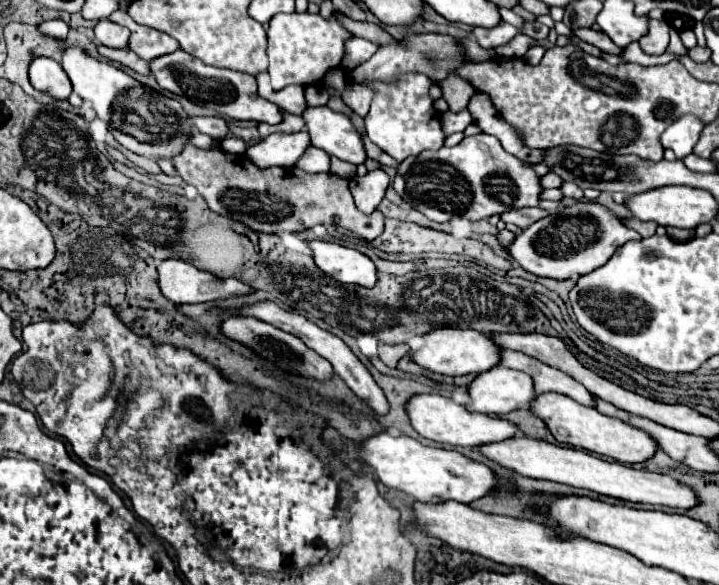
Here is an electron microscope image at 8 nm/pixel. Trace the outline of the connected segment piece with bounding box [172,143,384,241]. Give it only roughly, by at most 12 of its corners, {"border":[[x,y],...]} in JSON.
{"border":[[248,155],[172,157],[208,207],[254,231],[340,225],[366,241],[384,215],[360,213],[348,181]]}

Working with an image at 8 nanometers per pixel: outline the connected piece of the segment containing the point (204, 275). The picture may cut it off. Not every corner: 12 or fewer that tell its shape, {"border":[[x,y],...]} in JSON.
{"border":[[182,259],[158,265],[160,289],[176,305],[250,295]]}

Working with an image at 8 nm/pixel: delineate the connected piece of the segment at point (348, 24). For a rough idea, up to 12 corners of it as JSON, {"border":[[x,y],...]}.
{"border":[[344,15],[342,25],[356,37],[376,45],[394,39],[376,23],[360,23]]}

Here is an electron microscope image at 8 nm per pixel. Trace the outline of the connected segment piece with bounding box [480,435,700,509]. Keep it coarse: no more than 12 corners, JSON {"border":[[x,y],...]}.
{"border":[[506,439],[480,453],[520,475],[692,509],[692,487],[580,449]]}

